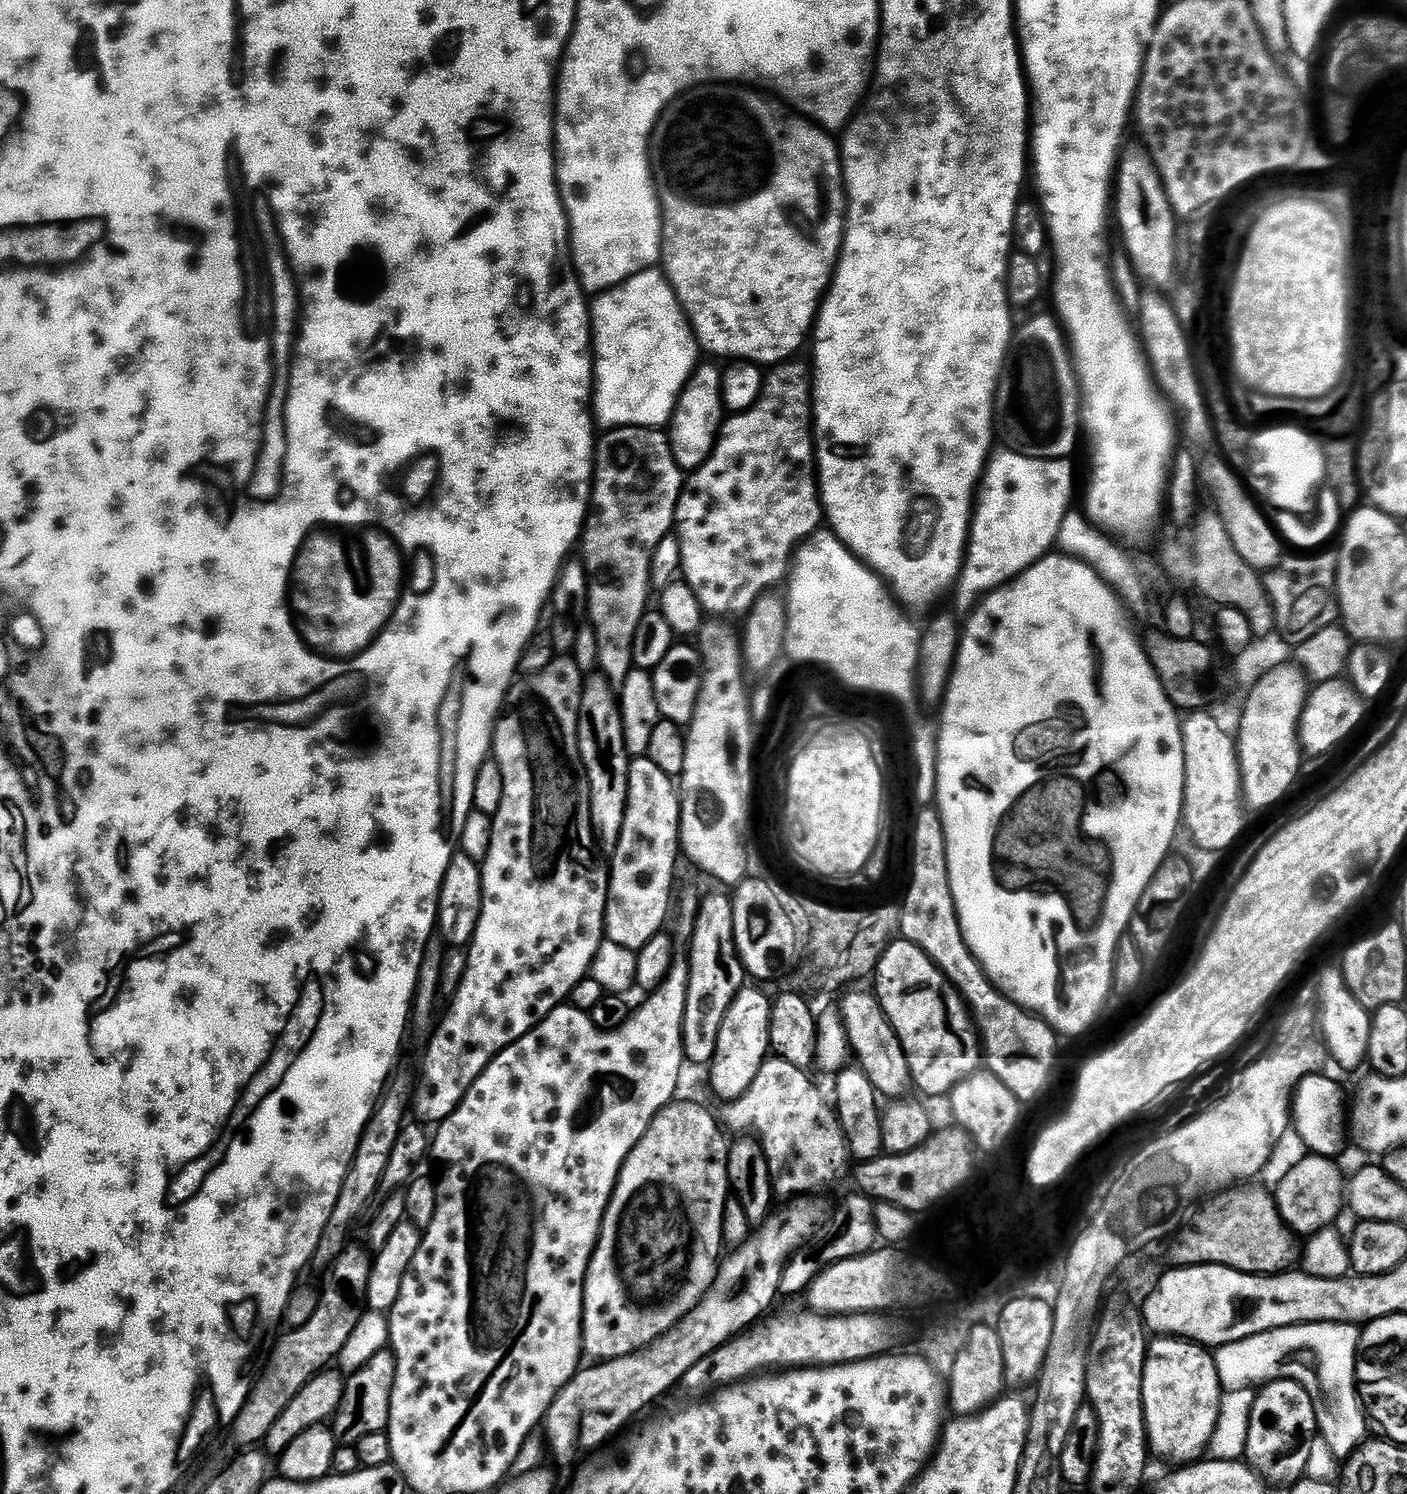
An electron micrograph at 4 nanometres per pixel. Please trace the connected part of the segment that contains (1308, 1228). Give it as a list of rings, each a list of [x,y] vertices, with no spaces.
[[[1308,1154],[1279,1183],[1274,1199],[1286,1226],[1293,1233],[1309,1236],[1336,1222],[1346,1202],[1346,1180],[1333,1159]]]

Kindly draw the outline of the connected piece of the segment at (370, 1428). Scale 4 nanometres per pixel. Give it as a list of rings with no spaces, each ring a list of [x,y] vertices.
[[[388,1350],[374,1354],[365,1365],[347,1377],[341,1404],[330,1420],[337,1445],[354,1446],[362,1438],[366,1438],[366,1434],[378,1434],[387,1429],[395,1377],[396,1357]]]

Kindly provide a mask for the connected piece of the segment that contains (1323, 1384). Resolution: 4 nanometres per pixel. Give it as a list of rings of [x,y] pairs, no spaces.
[[[1295,1324],[1285,1328],[1275,1328],[1262,1334],[1254,1334],[1250,1338],[1242,1338],[1238,1342],[1230,1342],[1226,1346],[1215,1349],[1214,1355],[1218,1366],[1218,1378],[1220,1386],[1225,1393],[1240,1392],[1251,1384],[1263,1386],[1272,1380],[1281,1379],[1280,1367],[1287,1360],[1295,1356],[1301,1356],[1308,1364],[1316,1367],[1316,1384],[1320,1387],[1318,1392],[1318,1407],[1316,1410],[1316,1426],[1319,1439],[1340,1459],[1340,1462],[1347,1461],[1362,1444],[1369,1439],[1368,1426],[1370,1427],[1369,1413],[1366,1405],[1360,1397],[1356,1381],[1356,1363],[1360,1354],[1361,1329],[1355,1324]]]

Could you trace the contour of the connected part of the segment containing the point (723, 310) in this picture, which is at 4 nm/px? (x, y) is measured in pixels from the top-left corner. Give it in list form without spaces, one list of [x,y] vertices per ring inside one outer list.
[[[701,86],[685,92],[660,115],[656,131],[652,133],[650,155],[656,195],[660,198],[660,217],[664,220],[660,243],[662,271],[667,276],[678,302],[683,306],[688,321],[692,323],[696,343],[705,353],[732,356],[728,358],[736,362],[775,366],[793,359],[794,354],[799,353],[796,351],[803,346],[804,339],[807,336],[809,339],[813,331],[816,314],[828,294],[832,276],[836,273],[836,264],[840,261],[848,197],[844,190],[844,166],[840,163],[837,141],[832,141],[835,139],[811,119],[793,114],[783,107],[775,108],[759,94],[761,95],[759,91],[749,90],[744,86]]]

